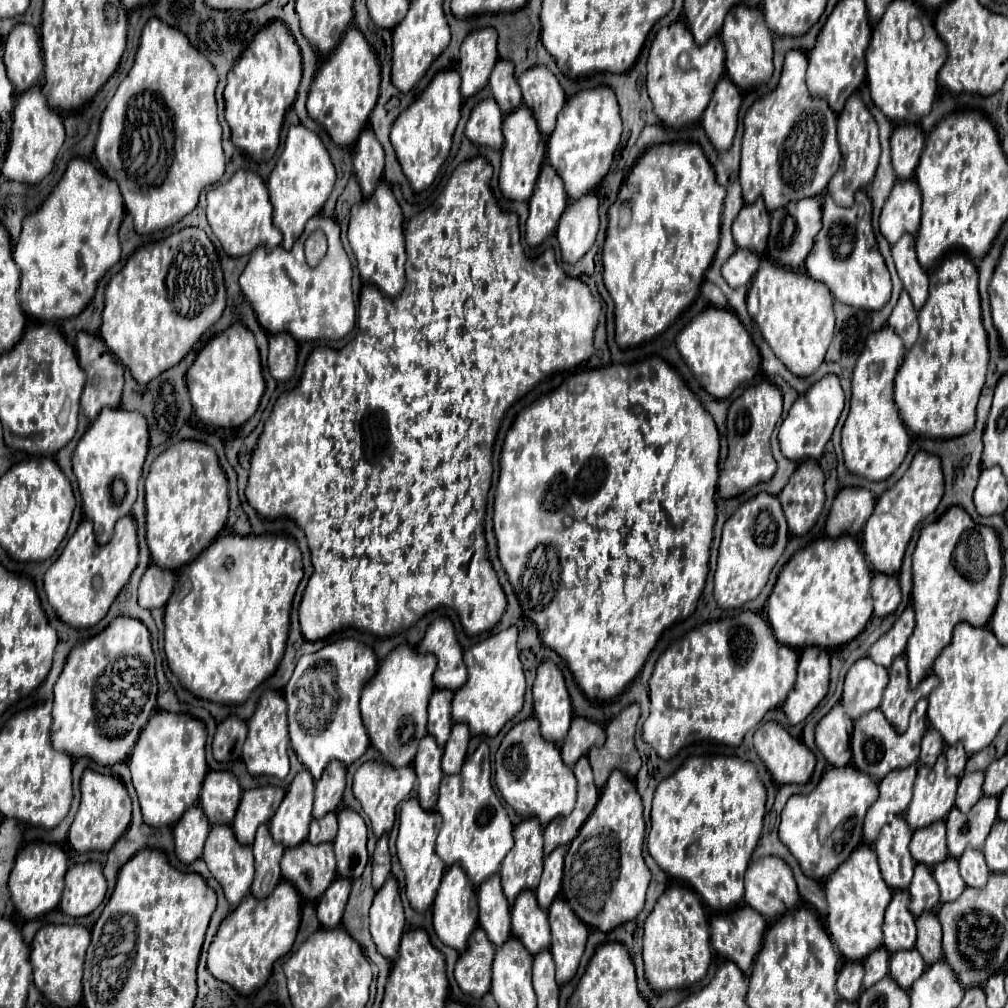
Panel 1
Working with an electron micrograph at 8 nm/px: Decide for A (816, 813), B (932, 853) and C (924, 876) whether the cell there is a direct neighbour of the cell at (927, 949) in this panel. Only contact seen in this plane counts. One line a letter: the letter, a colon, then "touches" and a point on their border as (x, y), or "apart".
A: apart
B: apart
C: touches (926, 910)

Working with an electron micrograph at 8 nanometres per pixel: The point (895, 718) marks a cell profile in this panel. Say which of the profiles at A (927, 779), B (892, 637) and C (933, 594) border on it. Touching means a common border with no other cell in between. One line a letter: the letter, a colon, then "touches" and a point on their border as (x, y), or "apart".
A: apart
B: touches (894, 659)
C: touches (908, 674)

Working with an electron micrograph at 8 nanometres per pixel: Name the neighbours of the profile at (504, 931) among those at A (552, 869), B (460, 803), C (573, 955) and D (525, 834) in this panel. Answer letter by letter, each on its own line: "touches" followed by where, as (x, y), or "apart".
A: apart
B: touches (487, 878)
C: apart
D: touches (503, 889)

